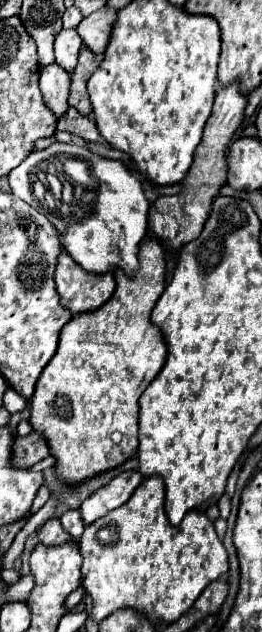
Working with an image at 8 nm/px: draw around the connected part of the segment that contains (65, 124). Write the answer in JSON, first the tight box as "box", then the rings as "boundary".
{"box":[58,107,100,141],"boundary":[[[68,107],[66,115],[62,115],[62,119],[58,119],[58,131],[68,131],[72,135],[80,135],[86,141],[100,141],[100,131],[98,131],[96,123],[90,117],[74,111],[74,107]]]}

